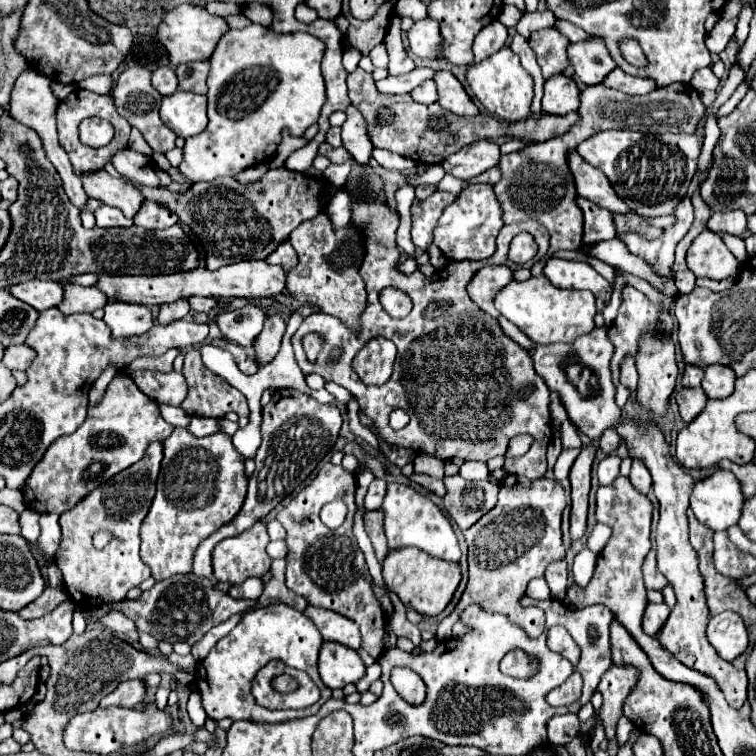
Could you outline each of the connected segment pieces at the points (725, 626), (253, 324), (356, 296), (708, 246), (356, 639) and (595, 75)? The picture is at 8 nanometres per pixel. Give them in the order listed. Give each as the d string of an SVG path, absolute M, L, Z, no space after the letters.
M724 611L710 619L708 641L722 659L734 661L748 647L748 631L746 631L740 615L732 613L732 611Z
M244 305L236 311L220 313L216 317L216 323L220 331L228 331L228 341L242 347L252 347L256 335L264 325L264 319L266 315L262 309L258 309L256 305Z
M322 211L316 219L300 223L288 237L298 253L298 265L286 275L286 287L292 297L318 305L324 313L338 317L352 331L360 329L360 315L367 306L367 293L363 279L358 279L358 269L364 259L362 235L352 225L334 231L328 215Z
M704 229L690 245L686 253L688 269L696 277L708 279L726 279L736 277L740 271L740 263L732 255L732 251L724 245L718 233Z
M310 605L306 609L306 615L320 629L324 641L336 641L336 643L342 643L352 649L360 647L360 629L356 627L356 623L352 619L348 619L340 613L328 611L328 609L314 607L314 605Z
M588 37L584 43L574 43L568 47L568 57L576 69L576 77L584 85L598 85L604 77L614 71L616 63L612 61L604 43L598 37Z

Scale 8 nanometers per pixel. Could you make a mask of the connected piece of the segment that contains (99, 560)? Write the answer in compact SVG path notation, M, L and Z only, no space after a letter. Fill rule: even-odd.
M150 443L144 459L128 467L128 471L120 471L120 475L114 475L108 483L100 485L74 509L60 515L62 543L54 561L64 575L64 587L68 593L74 595L78 591L90 605L100 605L124 599L128 589L138 587L150 577L150 567L144 565L138 555L140 523L152 505L162 457L162 443ZM100 529L108 529L114 535L114 541L102 551L92 545L92 535Z

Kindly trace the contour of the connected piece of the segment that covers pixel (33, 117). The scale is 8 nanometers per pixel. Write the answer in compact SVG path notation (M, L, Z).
M28 67L26 71L22 71L22 75L16 79L16 85L14 85L14 91L12 91L12 99L10 99L10 115L32 127L40 139L44 141L44 149L46 149L46 157L52 161L52 165L56 167L56 171L60 173L62 177L62 183L64 183L64 191L68 195L68 199L78 207L82 209L84 201L88 201L88 197L84 195L84 189L82 189L82 181L80 177L76 177L72 165L70 165L70 159L66 155L66 151L60 147L58 139L56 139L56 107L58 107L58 99L56 95L52 93L50 89L50 79L46 75L40 75L40 71L36 71L34 67Z

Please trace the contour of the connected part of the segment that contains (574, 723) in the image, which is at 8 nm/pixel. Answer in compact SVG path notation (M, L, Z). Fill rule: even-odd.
M566 713L552 717L548 721L548 741L554 745L566 745L580 732L580 721L578 715Z

